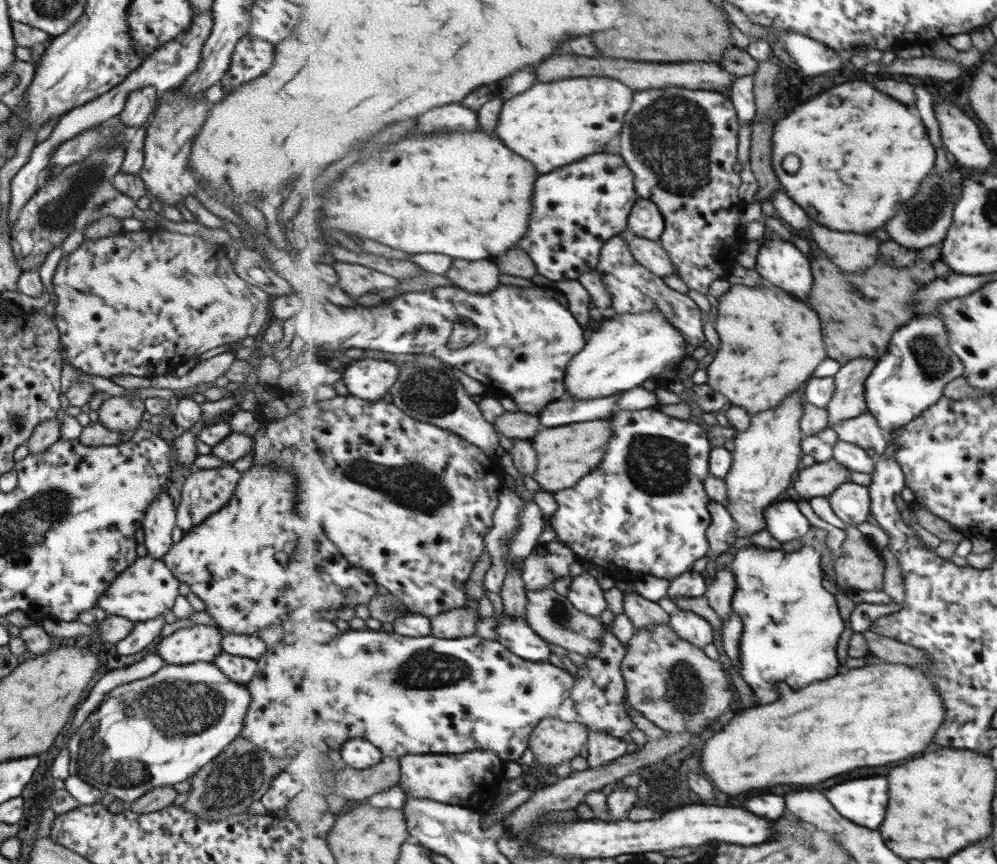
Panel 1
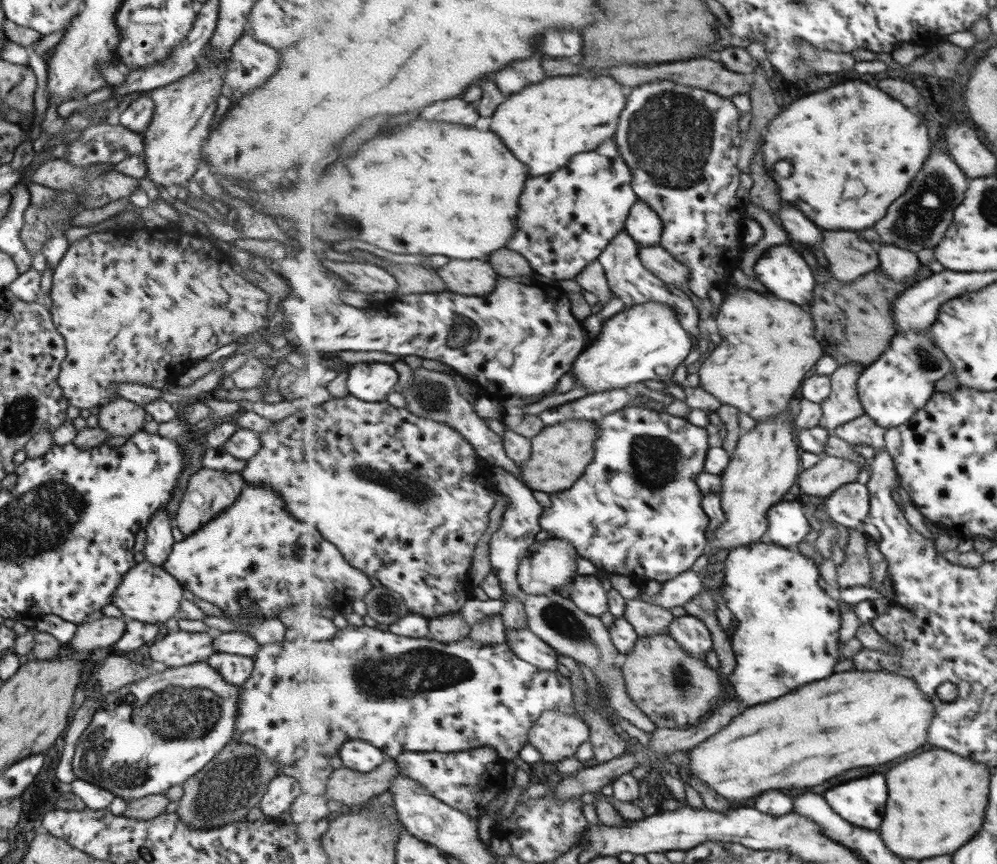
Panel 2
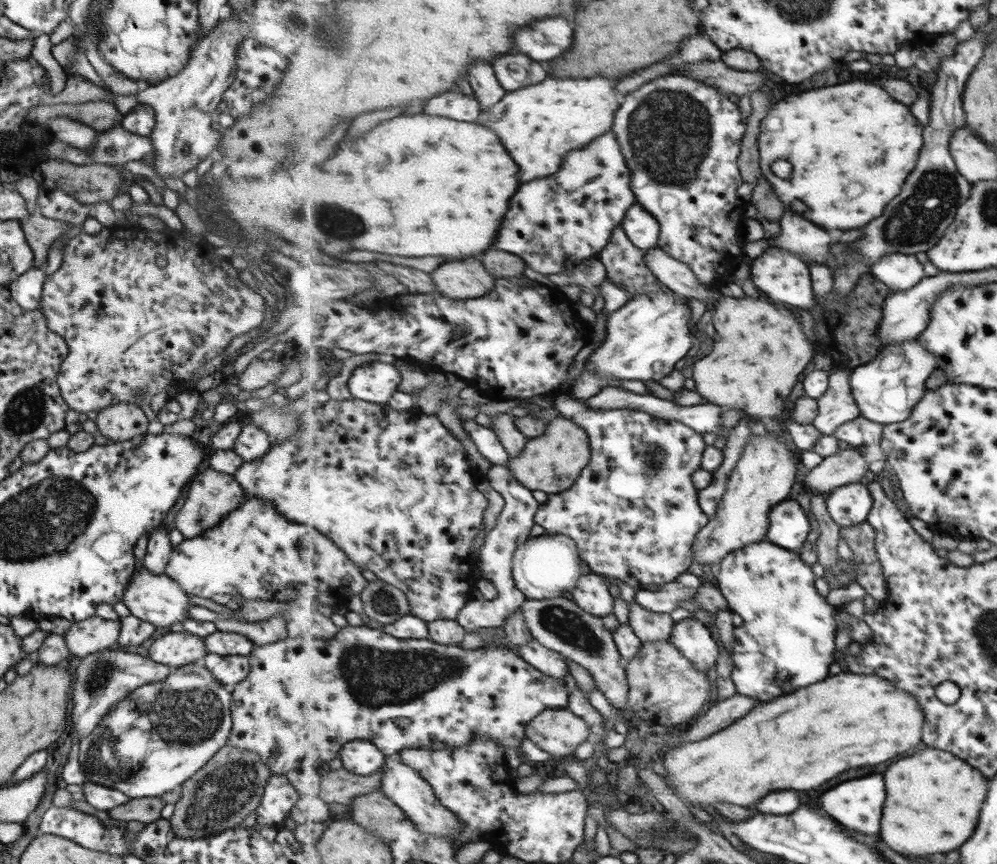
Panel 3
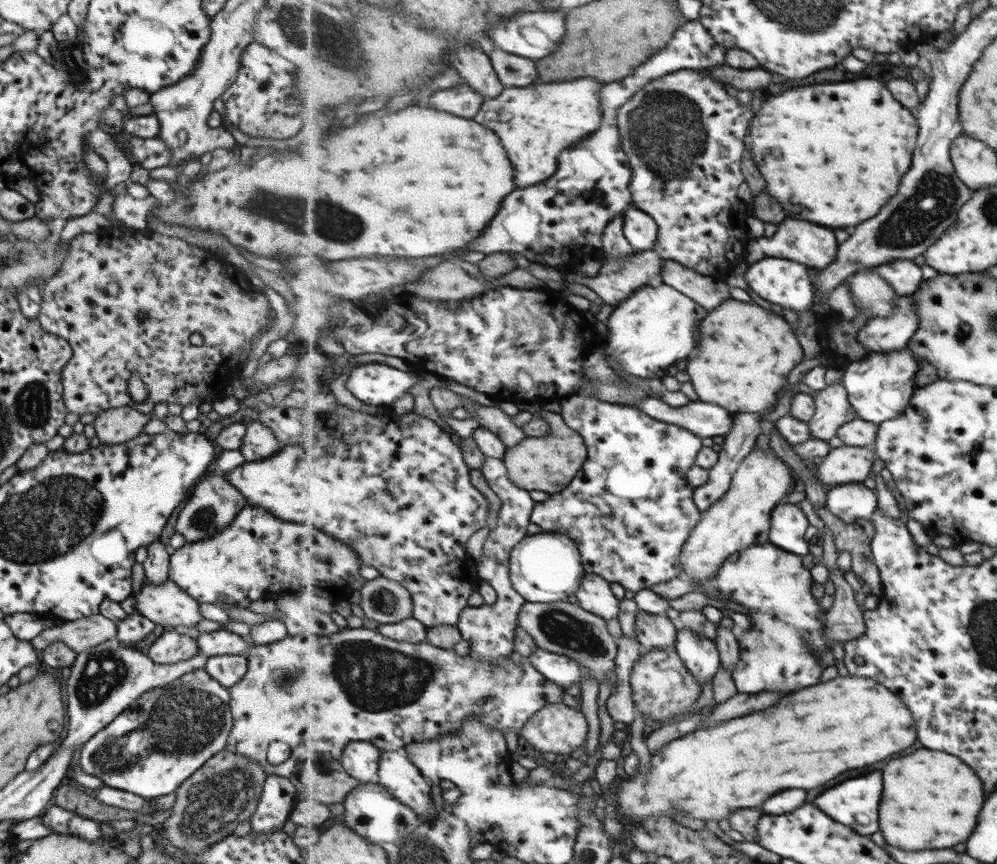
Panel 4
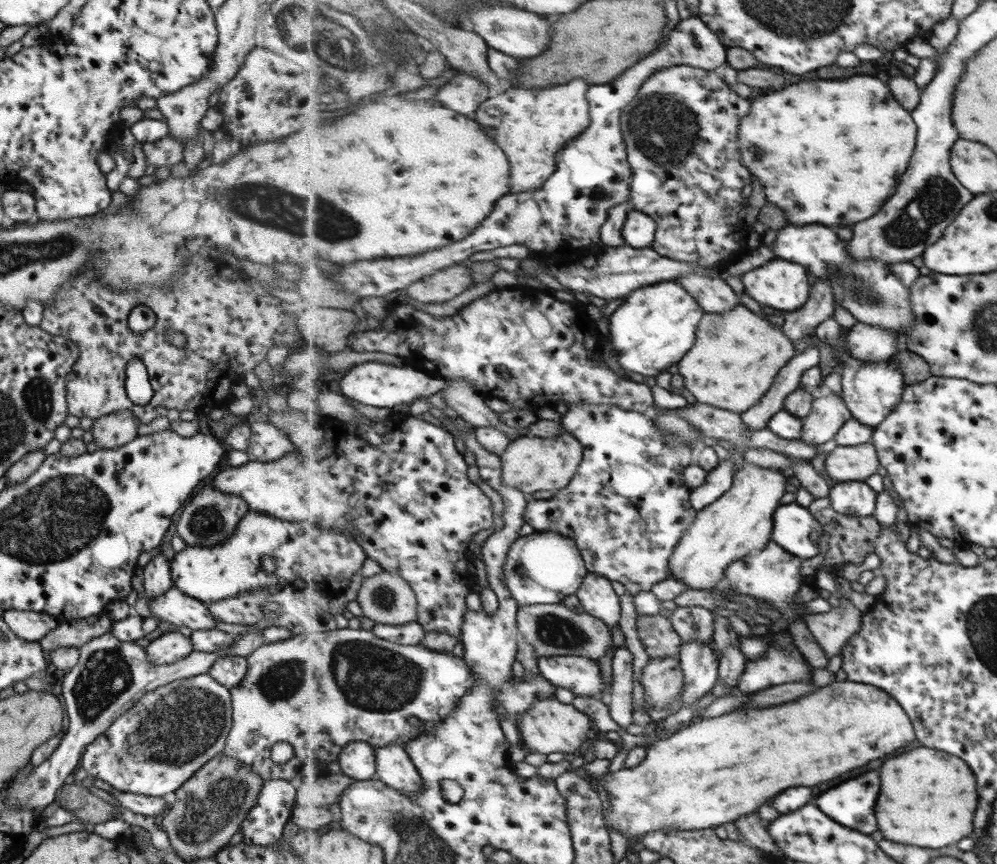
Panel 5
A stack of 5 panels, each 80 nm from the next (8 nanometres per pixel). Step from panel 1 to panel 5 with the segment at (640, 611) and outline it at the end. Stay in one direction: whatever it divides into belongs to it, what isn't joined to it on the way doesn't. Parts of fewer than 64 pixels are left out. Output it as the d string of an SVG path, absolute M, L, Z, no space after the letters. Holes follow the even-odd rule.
M664 614L639 618L637 634L646 646L650 658L675 657L680 653L683 639L670 617Z

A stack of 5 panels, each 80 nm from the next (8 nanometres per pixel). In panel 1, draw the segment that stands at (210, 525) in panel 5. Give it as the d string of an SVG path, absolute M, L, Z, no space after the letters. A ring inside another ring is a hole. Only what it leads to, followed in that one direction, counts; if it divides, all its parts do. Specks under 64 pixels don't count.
M231 466L198 469L187 476L183 486L181 486L180 502L176 507L177 528L180 528L183 532L191 530L210 514L217 512L233 496L239 478L241 478L240 472L237 472Z

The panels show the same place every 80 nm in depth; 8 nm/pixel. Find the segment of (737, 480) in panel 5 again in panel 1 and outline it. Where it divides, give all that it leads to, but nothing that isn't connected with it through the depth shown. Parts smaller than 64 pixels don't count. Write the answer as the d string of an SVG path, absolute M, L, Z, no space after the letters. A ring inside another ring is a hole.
M804 388L791 394L783 404L767 413L752 417L751 427L738 432L733 439L734 460L724 482L727 484L726 509L736 520L736 535L747 538L767 528L765 509L777 503L777 498L791 486L797 474L797 466L804 455L801 419L806 409Z

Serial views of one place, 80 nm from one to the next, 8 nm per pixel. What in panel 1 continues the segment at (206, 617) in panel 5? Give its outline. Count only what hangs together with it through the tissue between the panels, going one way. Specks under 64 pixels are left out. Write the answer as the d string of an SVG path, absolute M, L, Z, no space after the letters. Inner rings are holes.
M146 555L135 557L133 564L117 574L104 593L97 597L96 608L101 608L107 615L120 616L134 623L143 622L170 611L178 595L177 585L178 580L162 562Z

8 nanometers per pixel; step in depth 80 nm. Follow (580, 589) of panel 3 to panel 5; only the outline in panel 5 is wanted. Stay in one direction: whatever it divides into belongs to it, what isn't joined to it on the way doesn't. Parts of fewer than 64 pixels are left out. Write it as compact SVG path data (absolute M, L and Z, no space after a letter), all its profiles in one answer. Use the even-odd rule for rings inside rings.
M589 572L576 596L587 613L600 618L611 628L619 625L623 602L608 578Z

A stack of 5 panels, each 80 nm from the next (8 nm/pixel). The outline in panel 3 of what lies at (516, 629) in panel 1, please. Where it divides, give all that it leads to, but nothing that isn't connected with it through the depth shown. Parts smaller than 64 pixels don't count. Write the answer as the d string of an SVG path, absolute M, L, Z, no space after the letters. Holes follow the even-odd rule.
M535 637L528 645L518 647L520 655L537 670L555 678L565 678L569 674L566 656L543 646Z

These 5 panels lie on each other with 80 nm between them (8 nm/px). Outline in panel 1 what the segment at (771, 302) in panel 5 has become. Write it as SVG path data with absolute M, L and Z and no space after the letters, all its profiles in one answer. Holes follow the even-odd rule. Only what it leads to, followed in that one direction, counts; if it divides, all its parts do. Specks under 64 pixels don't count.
M781 237L763 242L757 255L755 269L764 282L773 283L787 294L807 302L815 281L812 261L791 242L785 241Z

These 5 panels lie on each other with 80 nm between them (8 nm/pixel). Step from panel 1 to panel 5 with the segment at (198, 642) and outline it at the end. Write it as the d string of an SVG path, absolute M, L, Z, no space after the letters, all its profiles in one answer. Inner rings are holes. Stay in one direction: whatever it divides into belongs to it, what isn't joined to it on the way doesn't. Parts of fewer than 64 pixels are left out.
M176 630L162 634L151 641L144 649L147 660L156 665L168 665L185 658L192 651L189 637Z

